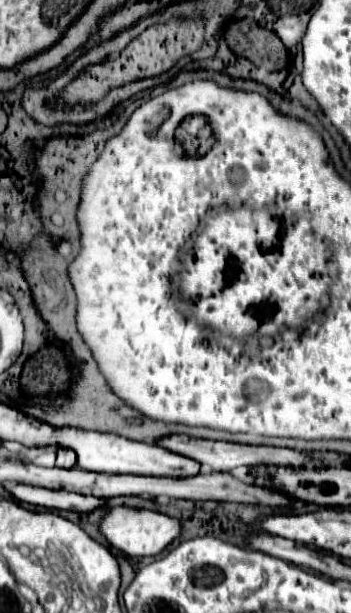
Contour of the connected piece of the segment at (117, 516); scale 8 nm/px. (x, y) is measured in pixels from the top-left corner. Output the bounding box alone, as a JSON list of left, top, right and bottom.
[100,507,180,557]

